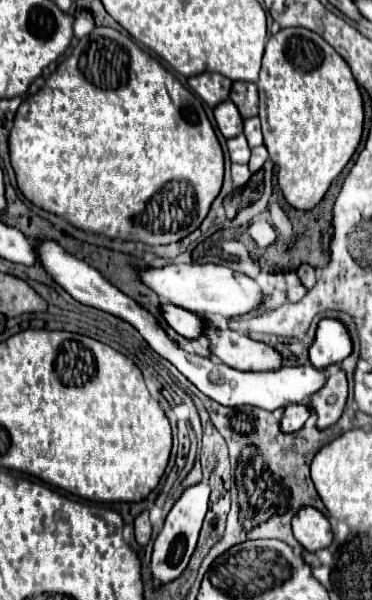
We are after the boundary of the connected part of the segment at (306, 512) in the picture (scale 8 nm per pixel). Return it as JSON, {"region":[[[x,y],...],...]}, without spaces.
{"region":[[[313,506],[301,508],[293,516],[293,534],[309,552],[327,548],[333,540],[329,520]]]}

